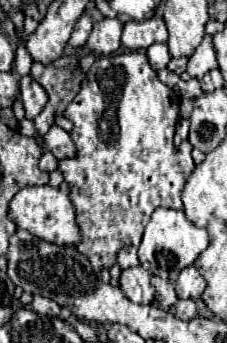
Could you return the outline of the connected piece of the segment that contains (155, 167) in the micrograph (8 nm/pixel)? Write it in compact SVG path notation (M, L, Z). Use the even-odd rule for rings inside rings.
M122 52L122 54L110 54L110 56L98 56L96 62L90 66L90 70L86 72L86 78L84 78L84 88L78 92L78 96L72 100L72 104L64 110L64 116L74 124L70 136L78 148L78 156L72 158L70 162L68 160L60 160L60 166L58 170L64 174L64 182L70 186L70 198L72 198L72 204L76 208L76 220L80 224L80 230L82 230L82 242L76 246L84 256L88 256L88 260L92 260L92 268L100 274L100 270L106 266L110 268L114 262L116 262L116 254L122 246L130 246L130 244L140 244L142 240L142 232L150 220L150 214L160 206L160 208L182 208L182 190L184 190L184 184L194 168L194 160L190 156L190 152L180 152L178 146L174 146L174 130L176 130L176 122L178 122L178 108L180 108L180 98L174 94L172 88L168 88L164 82L160 82L156 70L150 66L148 62L148 56L146 52Z

